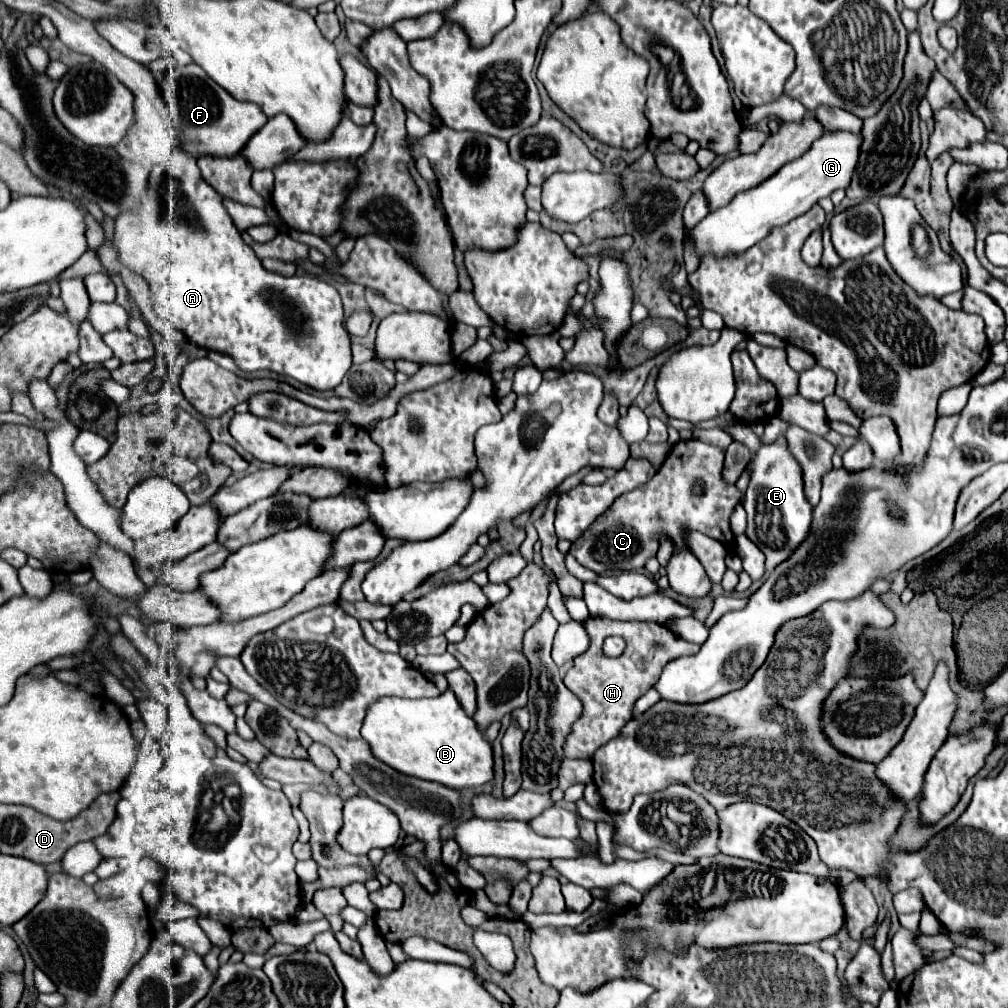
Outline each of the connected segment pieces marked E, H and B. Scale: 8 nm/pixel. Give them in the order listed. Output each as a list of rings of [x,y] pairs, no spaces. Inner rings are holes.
[[[780,437],[778,441],[764,445],[756,455],[754,461],[750,461],[752,479],[744,495],[744,509],[748,513],[748,539],[760,547],[760,551],[766,555],[766,571],[774,571],[776,565],[780,565],[804,539],[808,537],[808,529],[812,525],[812,511],[814,507],[806,501],[802,493],[802,469],[796,463],[796,459],[788,451],[786,437]]]
[[[588,617],[582,621],[588,637],[590,647],[586,653],[574,659],[574,667],[566,673],[564,683],[566,687],[582,701],[584,713],[574,723],[572,733],[564,743],[566,757],[590,759],[598,747],[614,739],[624,723],[632,719],[634,703],[656,685],[662,667],[678,657],[694,655],[700,651],[700,645],[688,643],[668,627],[660,623],[638,623],[638,621],[614,621],[608,617]],[[610,635],[620,635],[626,639],[626,651],[620,657],[608,657],[602,651],[602,643]]]
[[[452,691],[434,699],[378,699],[368,707],[362,737],[380,761],[404,775],[444,783],[452,789],[480,787],[494,779],[492,745],[478,731],[476,721],[458,705]]]

